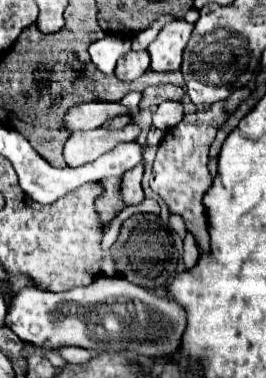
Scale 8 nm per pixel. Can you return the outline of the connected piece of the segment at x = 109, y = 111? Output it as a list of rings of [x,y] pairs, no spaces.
[[[85,102],[69,110],[65,116],[65,126],[69,132],[93,130],[115,116],[131,116],[131,110],[119,102]]]

